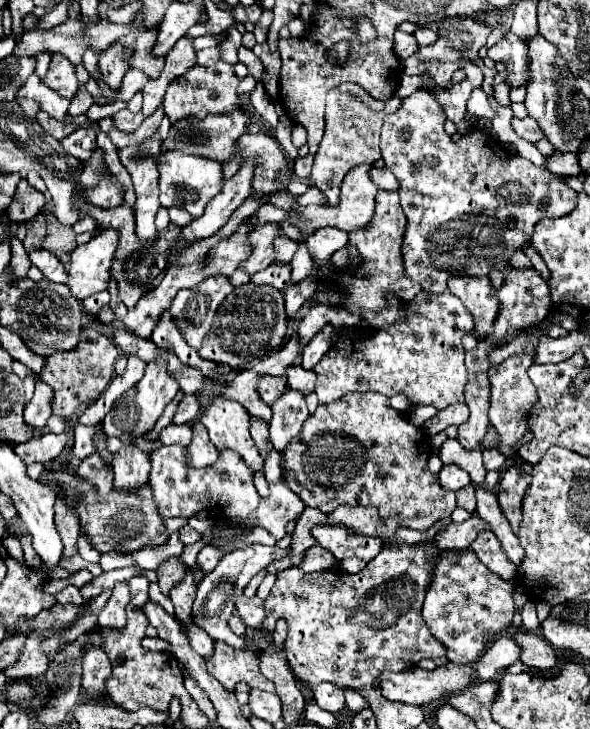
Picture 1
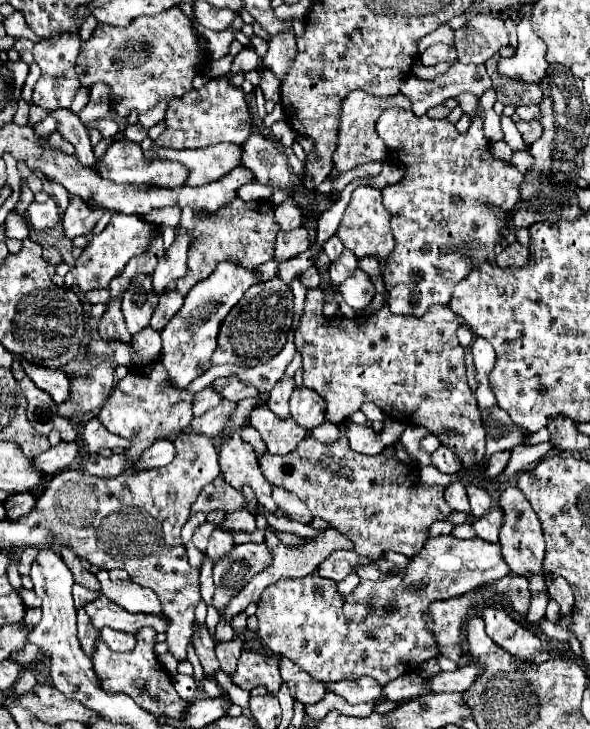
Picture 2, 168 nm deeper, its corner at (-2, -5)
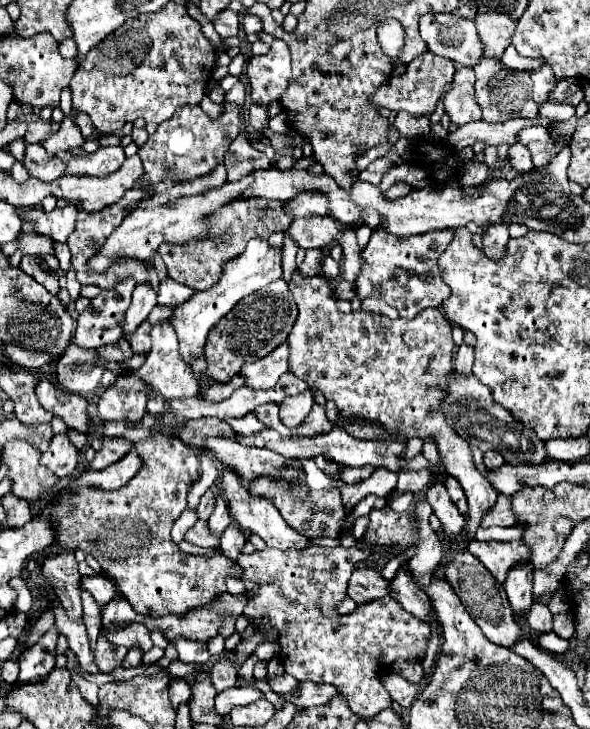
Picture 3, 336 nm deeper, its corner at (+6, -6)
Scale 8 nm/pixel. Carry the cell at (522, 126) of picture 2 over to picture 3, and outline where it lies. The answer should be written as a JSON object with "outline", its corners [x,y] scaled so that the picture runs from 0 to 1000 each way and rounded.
{"outline":[[[915,170],[898,173],[898,176],[885,176],[878,181],[878,192],[898,203],[908,230],[925,228],[936,219],[936,214],[942,209],[949,209],[949,203],[953,203],[953,195],[939,195],[932,189],[929,178],[922,173],[915,173]]]}

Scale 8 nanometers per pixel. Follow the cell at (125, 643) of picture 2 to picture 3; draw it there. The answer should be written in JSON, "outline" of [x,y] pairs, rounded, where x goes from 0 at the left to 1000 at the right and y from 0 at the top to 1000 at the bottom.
{"outline":[[[166,872],[166,881],[163,881],[163,892],[159,892],[159,900],[163,900],[163,911],[169,916],[169,922],[186,922],[193,919],[197,914],[203,914],[203,908],[210,905],[217,889],[214,886],[197,886],[190,883],[180,872]]]}

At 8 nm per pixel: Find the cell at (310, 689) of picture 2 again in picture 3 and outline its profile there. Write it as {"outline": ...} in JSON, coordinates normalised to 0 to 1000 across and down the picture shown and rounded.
{"outline":[[[478,925],[478,927],[464,927],[458,933],[458,944],[471,952],[505,952],[505,933],[498,933],[498,927],[492,925]]]}

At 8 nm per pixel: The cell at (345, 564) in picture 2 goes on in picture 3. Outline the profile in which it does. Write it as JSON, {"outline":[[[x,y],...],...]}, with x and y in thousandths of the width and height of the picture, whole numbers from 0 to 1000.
{"outline":[[[607,776],[597,785],[597,796],[590,798],[590,818],[600,826],[620,826],[637,823],[647,818],[658,818],[658,801],[647,793],[647,787],[624,776]]]}

